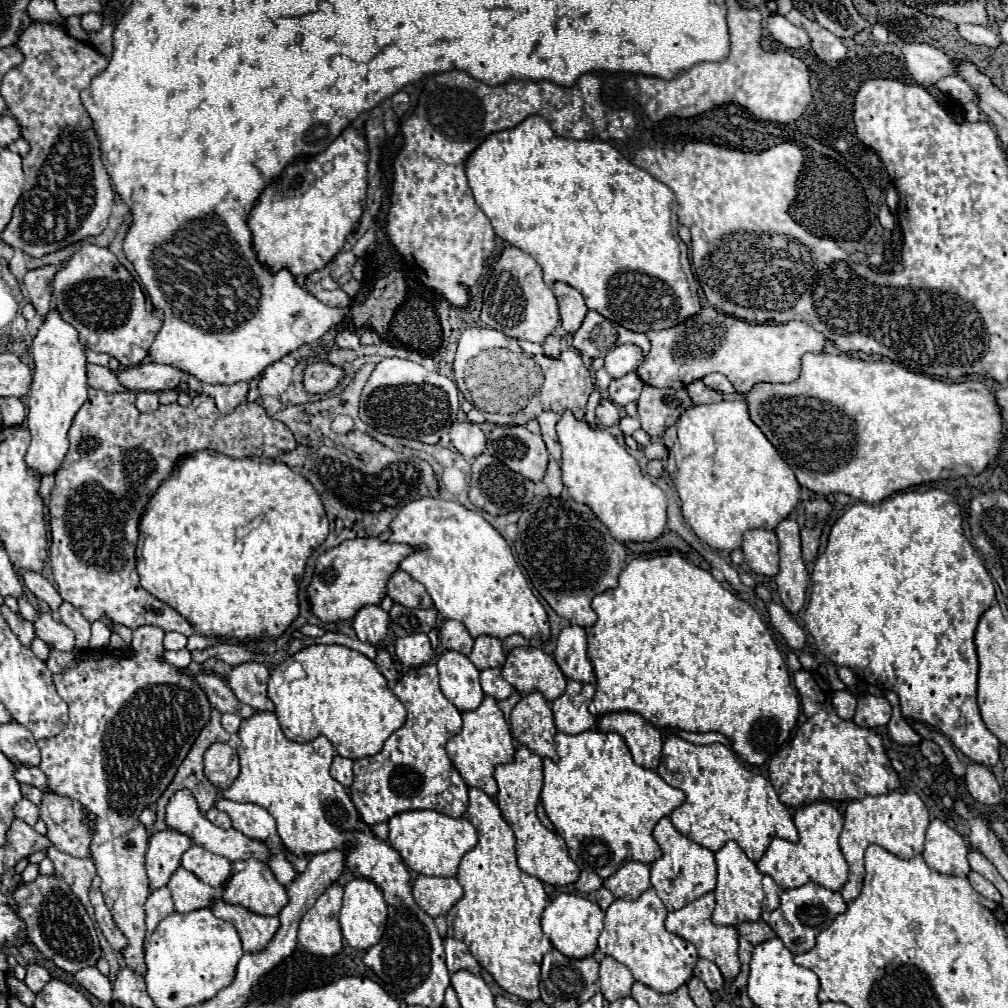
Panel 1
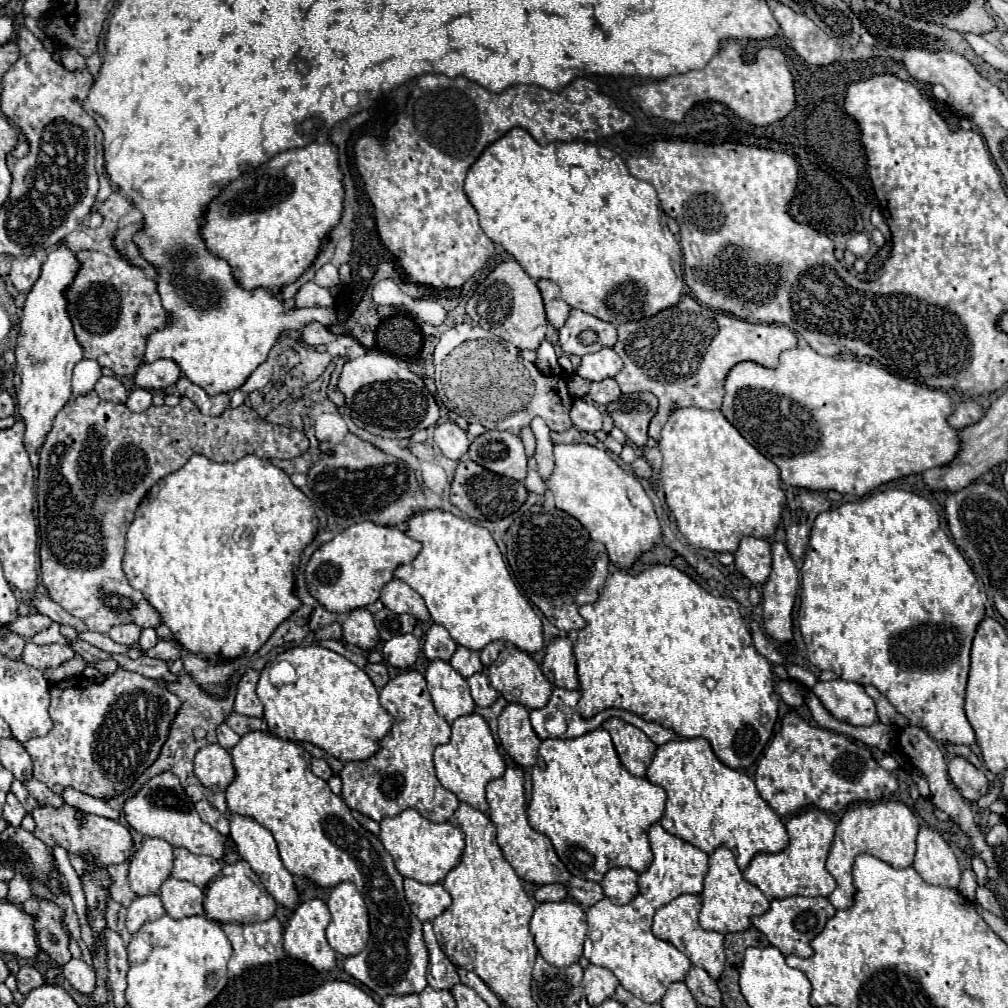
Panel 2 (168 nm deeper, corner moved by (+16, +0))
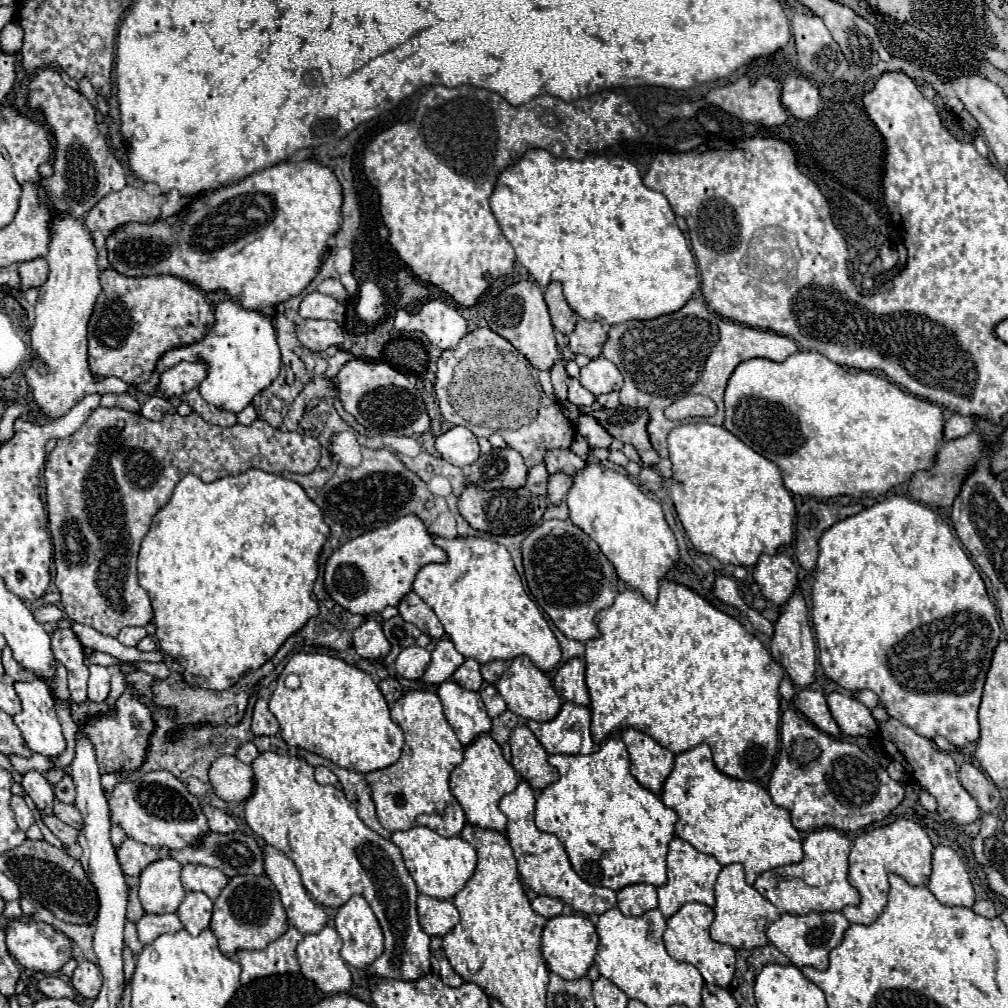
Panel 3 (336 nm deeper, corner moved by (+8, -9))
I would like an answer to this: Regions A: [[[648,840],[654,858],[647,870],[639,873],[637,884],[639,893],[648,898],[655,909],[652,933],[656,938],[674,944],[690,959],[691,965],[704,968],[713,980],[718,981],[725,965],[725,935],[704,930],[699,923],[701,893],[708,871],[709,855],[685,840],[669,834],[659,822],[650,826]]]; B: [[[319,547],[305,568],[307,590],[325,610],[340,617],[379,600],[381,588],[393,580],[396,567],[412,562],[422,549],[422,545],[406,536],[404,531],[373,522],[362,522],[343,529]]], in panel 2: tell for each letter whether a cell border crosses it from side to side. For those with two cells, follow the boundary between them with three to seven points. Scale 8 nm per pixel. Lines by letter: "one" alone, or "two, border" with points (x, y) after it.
A: two, border (700, 895), (698, 893), (683, 893), (655, 909)
B: one

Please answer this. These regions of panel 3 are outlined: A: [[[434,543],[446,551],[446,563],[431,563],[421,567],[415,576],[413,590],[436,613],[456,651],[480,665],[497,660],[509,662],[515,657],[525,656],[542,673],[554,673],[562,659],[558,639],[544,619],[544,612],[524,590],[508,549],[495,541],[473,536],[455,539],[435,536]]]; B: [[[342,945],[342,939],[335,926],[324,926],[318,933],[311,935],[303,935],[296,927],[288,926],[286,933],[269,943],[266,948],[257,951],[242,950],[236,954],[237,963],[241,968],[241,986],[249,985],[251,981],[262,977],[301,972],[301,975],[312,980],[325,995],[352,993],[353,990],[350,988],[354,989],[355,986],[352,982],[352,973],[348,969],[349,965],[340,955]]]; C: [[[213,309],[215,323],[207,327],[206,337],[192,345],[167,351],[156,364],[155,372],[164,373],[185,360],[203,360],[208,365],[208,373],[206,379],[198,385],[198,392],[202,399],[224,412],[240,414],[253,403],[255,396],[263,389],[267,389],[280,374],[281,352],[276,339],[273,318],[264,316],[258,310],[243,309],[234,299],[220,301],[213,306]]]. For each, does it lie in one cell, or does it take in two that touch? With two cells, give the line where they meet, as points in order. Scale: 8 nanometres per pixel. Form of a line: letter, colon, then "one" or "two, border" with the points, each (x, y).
A: one
B: two, border (305, 935), (295, 948), (296, 958), (301, 971)
C: one

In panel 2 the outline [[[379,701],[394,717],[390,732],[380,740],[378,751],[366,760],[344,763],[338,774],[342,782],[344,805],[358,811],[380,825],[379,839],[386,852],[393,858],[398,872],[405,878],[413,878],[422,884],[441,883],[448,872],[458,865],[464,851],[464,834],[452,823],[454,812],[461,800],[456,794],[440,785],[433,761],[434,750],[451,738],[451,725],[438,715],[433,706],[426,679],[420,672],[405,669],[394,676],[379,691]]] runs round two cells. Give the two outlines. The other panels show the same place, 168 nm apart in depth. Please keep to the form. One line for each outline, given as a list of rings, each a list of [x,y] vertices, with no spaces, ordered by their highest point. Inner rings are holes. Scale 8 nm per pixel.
[[[405,669],[379,691],[379,701],[394,717],[390,732],[380,740],[378,751],[366,760],[344,763],[338,774],[342,782],[344,805],[368,818],[381,822],[407,808],[418,810],[432,822],[452,820],[461,800],[440,785],[433,761],[434,750],[451,738],[451,725],[433,706],[426,679],[420,672]]]
[[[407,808],[397,816],[388,816],[381,820],[379,825],[380,842],[392,856],[398,872],[404,879],[413,878],[422,884],[441,883],[448,872],[458,865],[464,851],[464,834],[460,828],[453,825],[452,820],[432,822],[414,808]]]

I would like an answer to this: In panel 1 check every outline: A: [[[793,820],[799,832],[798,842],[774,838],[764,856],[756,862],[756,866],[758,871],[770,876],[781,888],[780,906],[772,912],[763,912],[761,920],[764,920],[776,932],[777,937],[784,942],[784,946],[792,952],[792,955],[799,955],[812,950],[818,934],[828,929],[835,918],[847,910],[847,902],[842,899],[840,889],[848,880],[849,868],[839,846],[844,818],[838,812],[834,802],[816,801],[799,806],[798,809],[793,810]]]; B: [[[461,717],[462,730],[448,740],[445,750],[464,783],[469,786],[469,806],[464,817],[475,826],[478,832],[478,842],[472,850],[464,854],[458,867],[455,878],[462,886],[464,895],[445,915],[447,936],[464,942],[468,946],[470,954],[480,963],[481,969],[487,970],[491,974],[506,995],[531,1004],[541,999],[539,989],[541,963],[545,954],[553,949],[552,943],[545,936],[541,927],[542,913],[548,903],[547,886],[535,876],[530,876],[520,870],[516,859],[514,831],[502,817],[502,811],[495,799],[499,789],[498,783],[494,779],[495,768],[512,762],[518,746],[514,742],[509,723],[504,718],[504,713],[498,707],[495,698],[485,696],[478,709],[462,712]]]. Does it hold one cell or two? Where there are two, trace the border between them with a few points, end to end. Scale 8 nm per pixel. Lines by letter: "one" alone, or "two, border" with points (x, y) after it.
A: two, border (781, 891), (787, 888), (798, 887), (808, 881), (813, 881), (823, 887), (839, 891)
B: two, border (469, 788), (477, 787), (494, 799)

